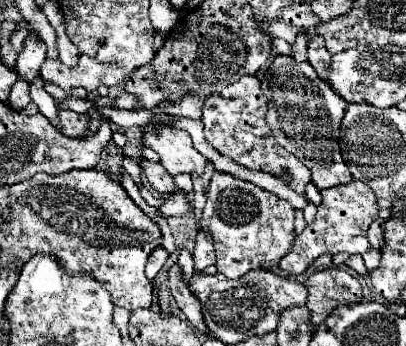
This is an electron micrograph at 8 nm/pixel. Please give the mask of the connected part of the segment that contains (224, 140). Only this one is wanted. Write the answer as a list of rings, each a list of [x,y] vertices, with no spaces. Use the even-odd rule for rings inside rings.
[[[243,76],[239,82],[213,92],[203,106],[203,126],[207,142],[219,152],[233,158],[237,164],[249,170],[263,170],[273,174],[275,170],[291,170],[291,188],[305,194],[305,186],[311,182],[311,172],[287,150],[283,150],[265,124],[267,102],[263,102],[263,92],[255,76]]]

